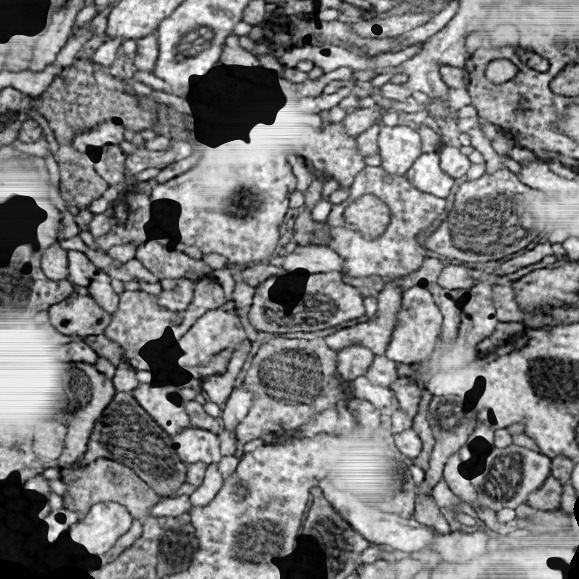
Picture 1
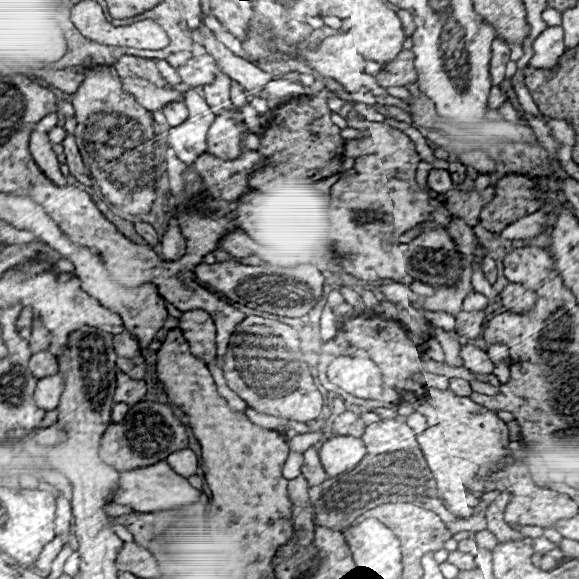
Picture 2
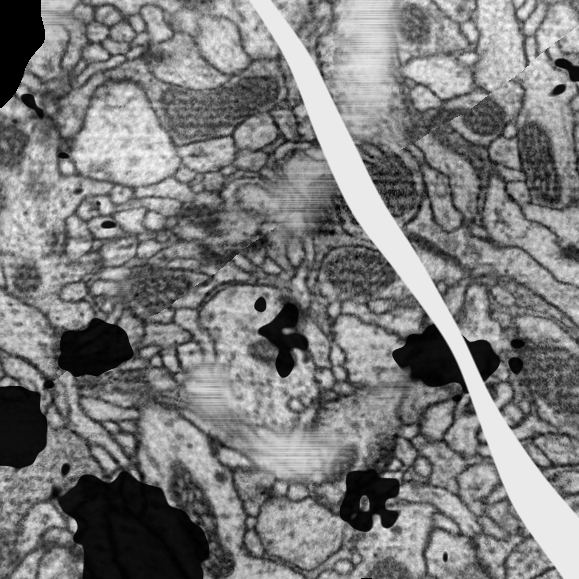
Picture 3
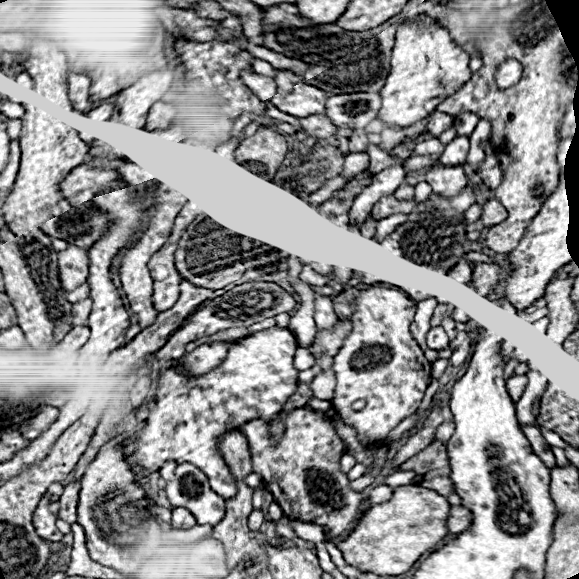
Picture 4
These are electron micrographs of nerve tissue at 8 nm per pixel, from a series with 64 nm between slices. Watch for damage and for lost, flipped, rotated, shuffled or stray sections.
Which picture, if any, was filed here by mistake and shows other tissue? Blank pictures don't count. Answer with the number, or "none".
none

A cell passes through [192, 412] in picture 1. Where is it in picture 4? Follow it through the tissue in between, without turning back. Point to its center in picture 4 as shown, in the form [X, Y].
[318, 127]

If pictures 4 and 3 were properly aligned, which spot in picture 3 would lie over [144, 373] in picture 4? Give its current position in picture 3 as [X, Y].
[492, 279]

